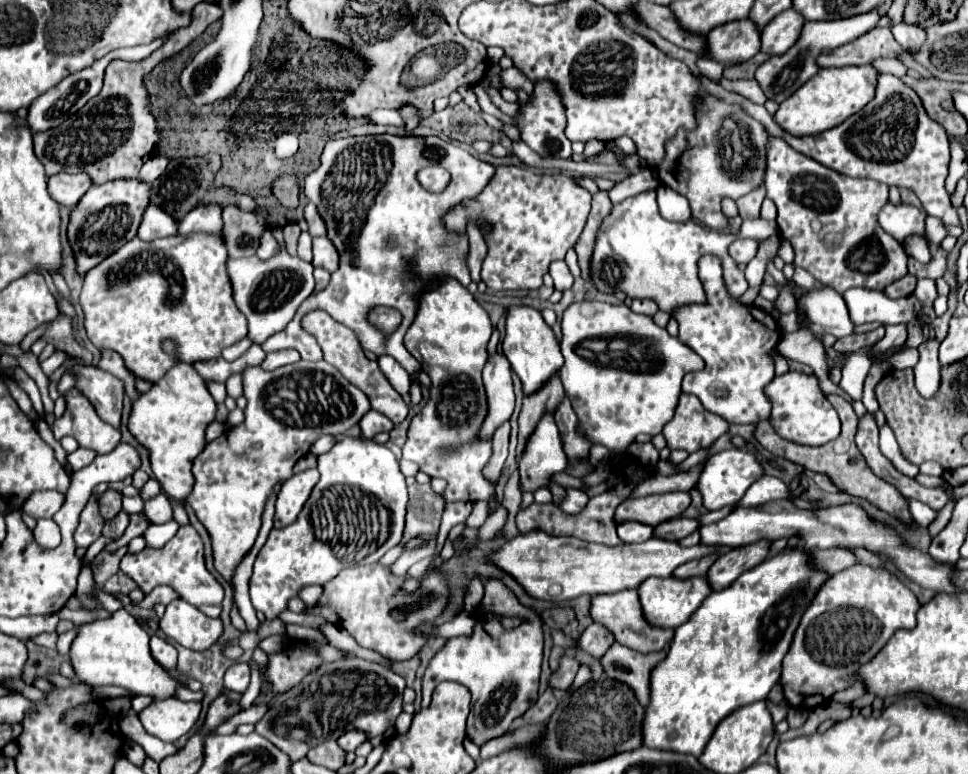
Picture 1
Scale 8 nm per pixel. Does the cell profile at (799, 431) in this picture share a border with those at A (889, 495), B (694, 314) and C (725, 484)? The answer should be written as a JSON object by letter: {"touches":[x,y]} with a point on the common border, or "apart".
{"A":{"touches":[807,444]},"B":{"touches":[767,396]},"C":"apart"}

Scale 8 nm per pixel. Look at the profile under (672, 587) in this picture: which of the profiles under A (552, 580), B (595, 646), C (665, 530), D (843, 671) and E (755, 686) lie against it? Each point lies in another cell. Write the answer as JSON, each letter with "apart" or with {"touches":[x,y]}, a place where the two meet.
{"A":{"touches":[653,576]},"B":"apart","C":"apart","D":"apart","E":{"touches":[694,611]}}

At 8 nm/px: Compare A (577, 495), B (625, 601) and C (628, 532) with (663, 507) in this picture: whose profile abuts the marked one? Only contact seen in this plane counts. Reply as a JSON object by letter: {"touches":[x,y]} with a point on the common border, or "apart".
{"A":"apart","B":"apart","C":{"touches":[636,521]}}

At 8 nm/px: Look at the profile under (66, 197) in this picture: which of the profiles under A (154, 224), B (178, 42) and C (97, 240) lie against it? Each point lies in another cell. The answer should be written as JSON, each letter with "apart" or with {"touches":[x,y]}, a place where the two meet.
{"A":"apart","B":{"touches":[73,172]},"C":{"touches":[81,197]}}

